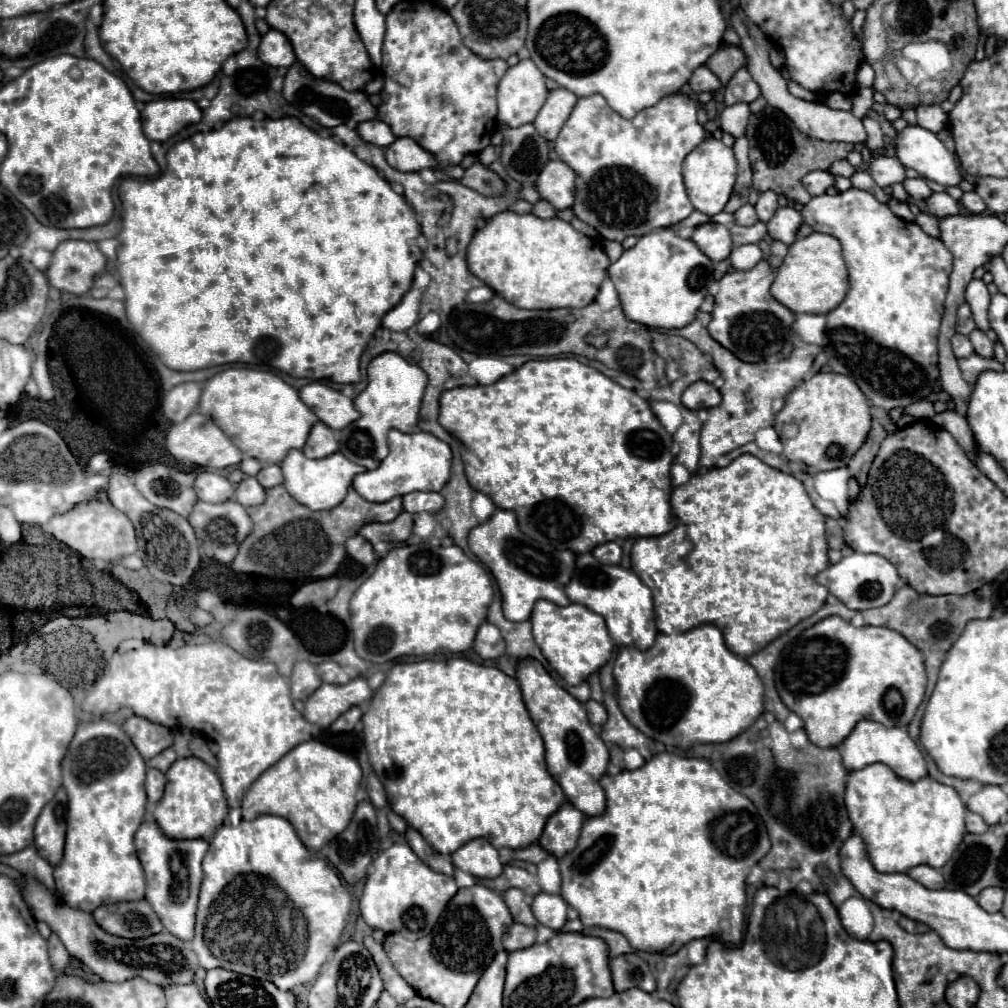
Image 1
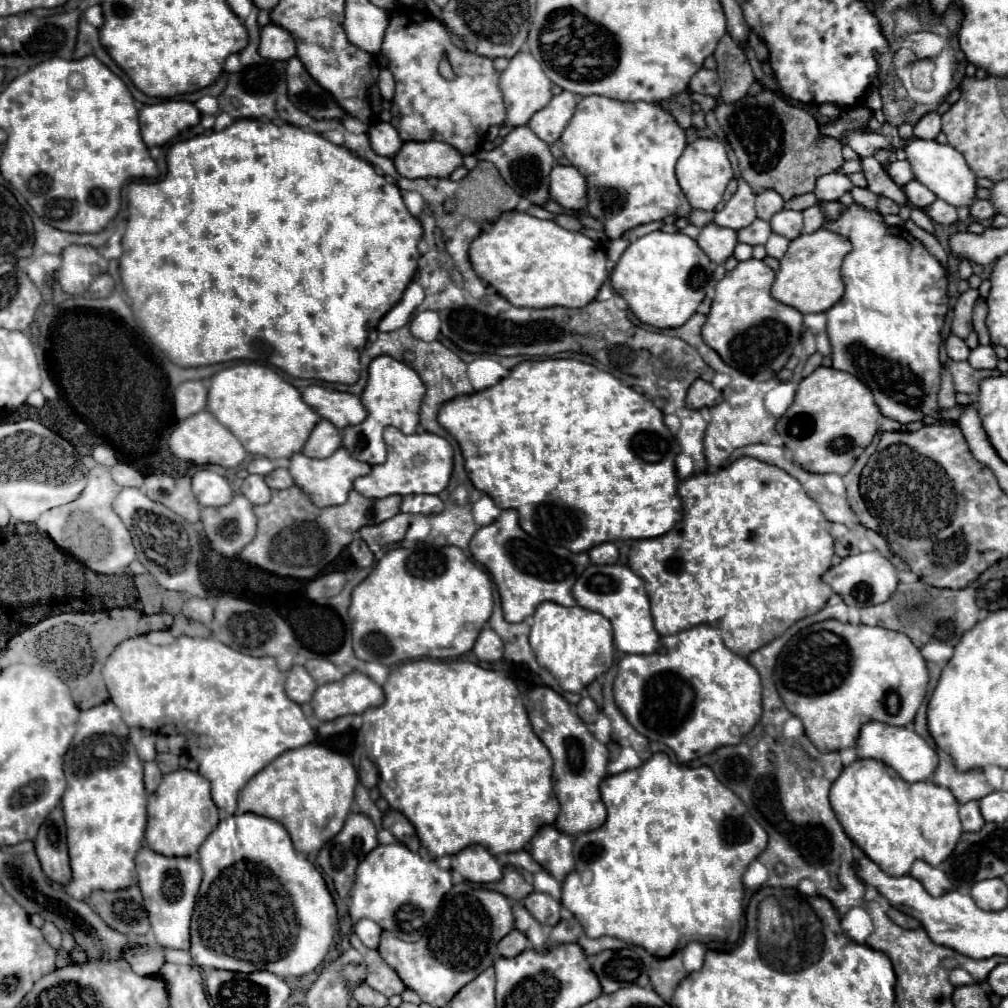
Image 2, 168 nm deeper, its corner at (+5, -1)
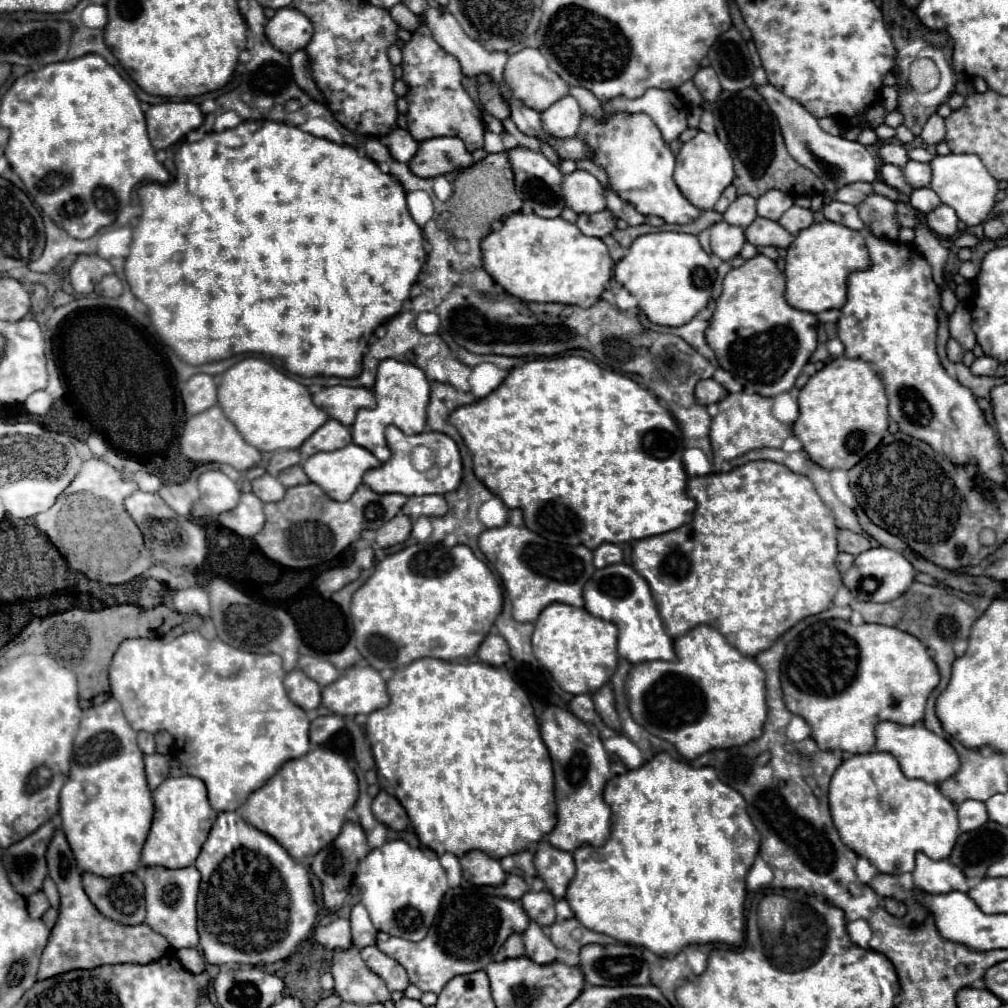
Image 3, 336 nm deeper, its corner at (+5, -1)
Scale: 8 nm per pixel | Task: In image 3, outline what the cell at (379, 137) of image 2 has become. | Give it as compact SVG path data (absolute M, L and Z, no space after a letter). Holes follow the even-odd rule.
M403 128L391 130L387 134L387 144L389 144L393 158L399 160L399 162L409 162L419 150L419 142L415 142L413 136Z

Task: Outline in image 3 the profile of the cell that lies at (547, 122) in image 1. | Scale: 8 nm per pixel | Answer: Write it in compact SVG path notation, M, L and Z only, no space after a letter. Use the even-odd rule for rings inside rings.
M565 96L547 110L543 110L545 128L557 138L573 138L579 130L581 108L573 96Z

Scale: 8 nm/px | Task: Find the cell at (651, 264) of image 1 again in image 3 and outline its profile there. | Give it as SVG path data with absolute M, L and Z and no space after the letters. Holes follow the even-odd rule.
M651 232L639 236L631 244L629 254L615 264L615 278L637 298L641 312L653 324L683 326L709 304L717 272L697 236L681 232Z

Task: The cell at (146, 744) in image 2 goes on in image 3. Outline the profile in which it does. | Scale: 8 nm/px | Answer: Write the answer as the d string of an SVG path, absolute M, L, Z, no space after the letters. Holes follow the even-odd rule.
M139 732L139 748L143 754L153 754L155 752L155 738L149 732Z

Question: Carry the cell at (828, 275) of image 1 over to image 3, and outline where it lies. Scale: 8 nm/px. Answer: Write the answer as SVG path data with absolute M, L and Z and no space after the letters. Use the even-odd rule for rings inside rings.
M829 220L811 224L809 228L805 228L805 232L799 232L793 244L787 248L785 262L785 298L793 308L811 314L841 308L847 300L847 276L853 270L871 268L865 236L859 230L851 230Z

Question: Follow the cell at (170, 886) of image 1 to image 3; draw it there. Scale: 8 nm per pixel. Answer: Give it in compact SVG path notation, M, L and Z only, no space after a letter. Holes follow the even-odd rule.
M195 866L167 870L167 868L147 868L143 874L145 900L147 900L147 918L145 922L161 936L169 940L173 948L195 948L199 944L197 934L197 894L199 894L201 874Z

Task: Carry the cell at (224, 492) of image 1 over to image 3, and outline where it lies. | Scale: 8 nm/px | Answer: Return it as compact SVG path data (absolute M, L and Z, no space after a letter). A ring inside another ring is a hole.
M221 470L203 472L199 476L199 492L201 492L203 506L209 508L215 516L221 512L233 510L241 496L237 484Z

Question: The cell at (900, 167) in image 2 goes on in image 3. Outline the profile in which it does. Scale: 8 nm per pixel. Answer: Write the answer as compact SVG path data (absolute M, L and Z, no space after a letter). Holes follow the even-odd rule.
M909 162L903 168L903 174L909 182L909 186L913 188L925 188L931 182L931 172L929 172L929 164L921 164L921 162Z

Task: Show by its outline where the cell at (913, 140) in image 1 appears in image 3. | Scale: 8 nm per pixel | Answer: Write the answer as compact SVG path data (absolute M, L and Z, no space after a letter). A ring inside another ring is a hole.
M949 154L949 156L935 156L931 160L931 190L935 190L943 204L951 206L959 220L963 220L967 226L977 226L987 220L993 206L997 204L997 180L987 172L987 168L981 164L981 160L975 154Z

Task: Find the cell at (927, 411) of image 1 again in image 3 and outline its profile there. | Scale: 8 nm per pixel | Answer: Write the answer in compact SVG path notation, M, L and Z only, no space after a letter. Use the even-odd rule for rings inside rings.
M945 288L943 294L941 294L941 306L943 306L943 310L945 310L947 314L953 314L955 308L957 308L957 304L959 304L959 300L957 300L957 296L953 294L953 290L951 290L951 288Z

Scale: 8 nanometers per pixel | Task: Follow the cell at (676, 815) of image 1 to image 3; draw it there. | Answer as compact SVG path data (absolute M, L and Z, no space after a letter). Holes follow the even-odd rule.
M661 752L641 768L629 770L627 774L621 774L621 776L613 776L605 786L605 802L611 806L611 812L613 812L613 816L611 816L611 838L607 840L607 844L603 844L603 848L601 846L599 848L581 846L573 852L577 872L575 872L575 878L571 880L571 884L567 888L565 900L569 902L571 910L575 912L575 918L581 924L585 924L589 930L607 934L607 936L611 936L619 942L625 942L625 944L643 946L643 948L647 948L653 954L663 956L663 958L675 958L689 944L725 942L729 946L741 946L743 932L745 932L745 920L743 920L745 876L747 876L747 870L753 866L753 862L759 854L759 832L755 830L755 826L747 814L745 798L737 790L733 790L731 786L723 784L711 766L693 768L687 762L671 758L667 752Z

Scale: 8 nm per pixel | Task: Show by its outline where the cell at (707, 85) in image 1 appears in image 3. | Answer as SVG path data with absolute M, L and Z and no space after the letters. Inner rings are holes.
M699 68L699 72L693 76L693 84L697 86L697 90L701 92L705 102L715 102L717 96L721 94L721 84L717 80L717 74L713 72L713 68Z

